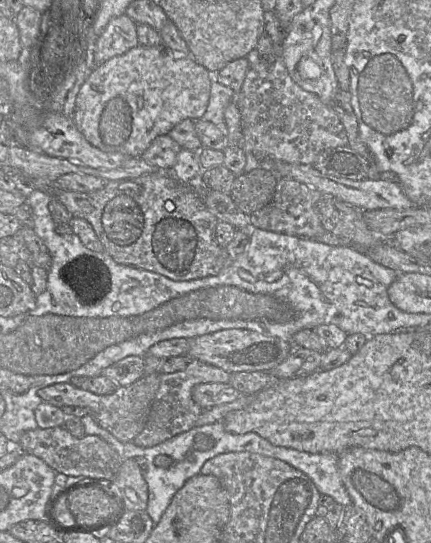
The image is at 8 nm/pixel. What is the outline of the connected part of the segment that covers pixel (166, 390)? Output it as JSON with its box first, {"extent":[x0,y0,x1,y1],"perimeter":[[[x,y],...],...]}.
{"extent":[133,359,231,447],"perimeter":[[[191,359],[183,371],[162,373],[161,384],[152,403],[146,425],[133,443],[138,447],[153,447],[195,427],[204,410],[193,400],[193,388],[205,383],[229,383],[230,378],[231,373],[196,359]]]}

